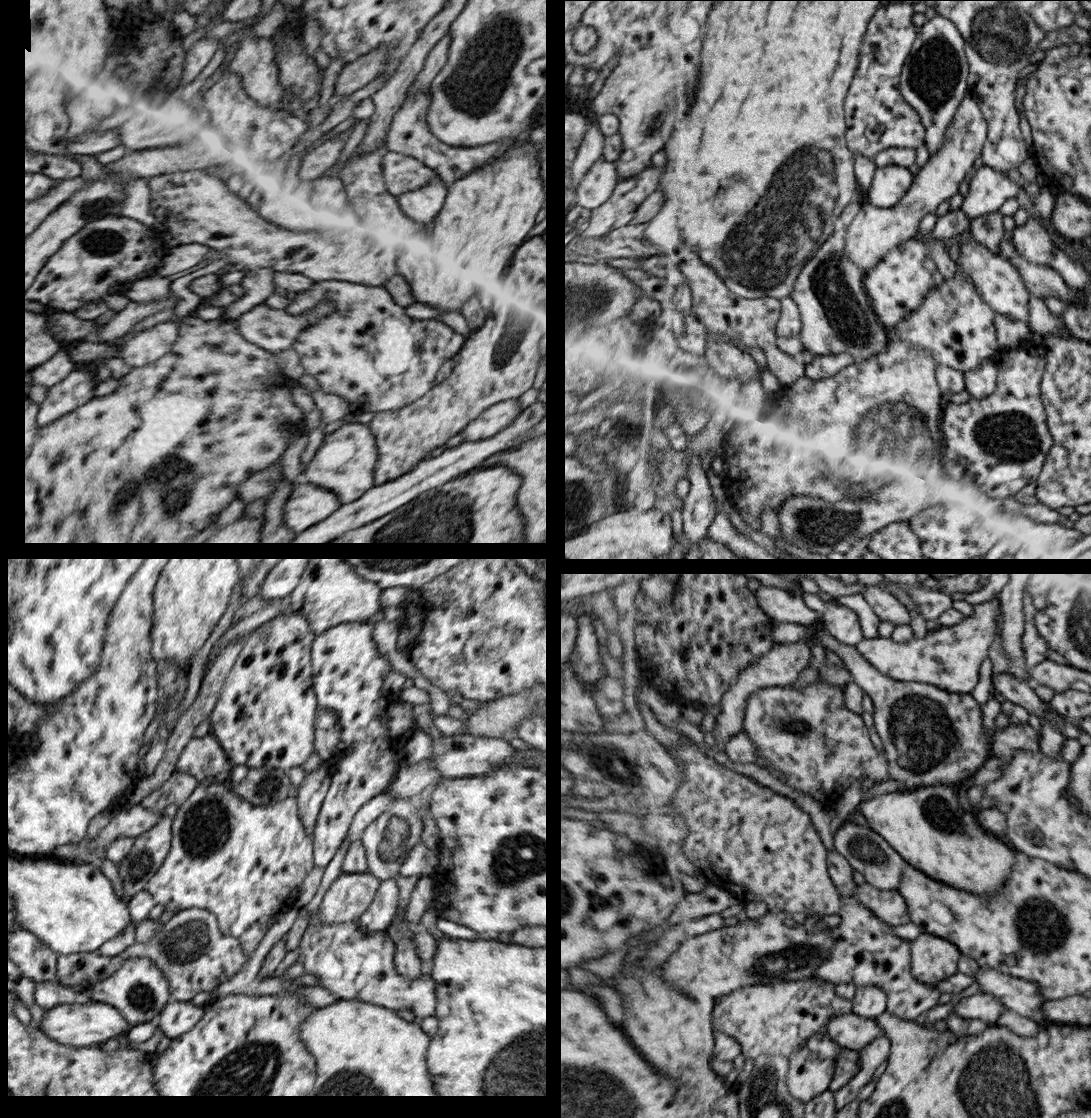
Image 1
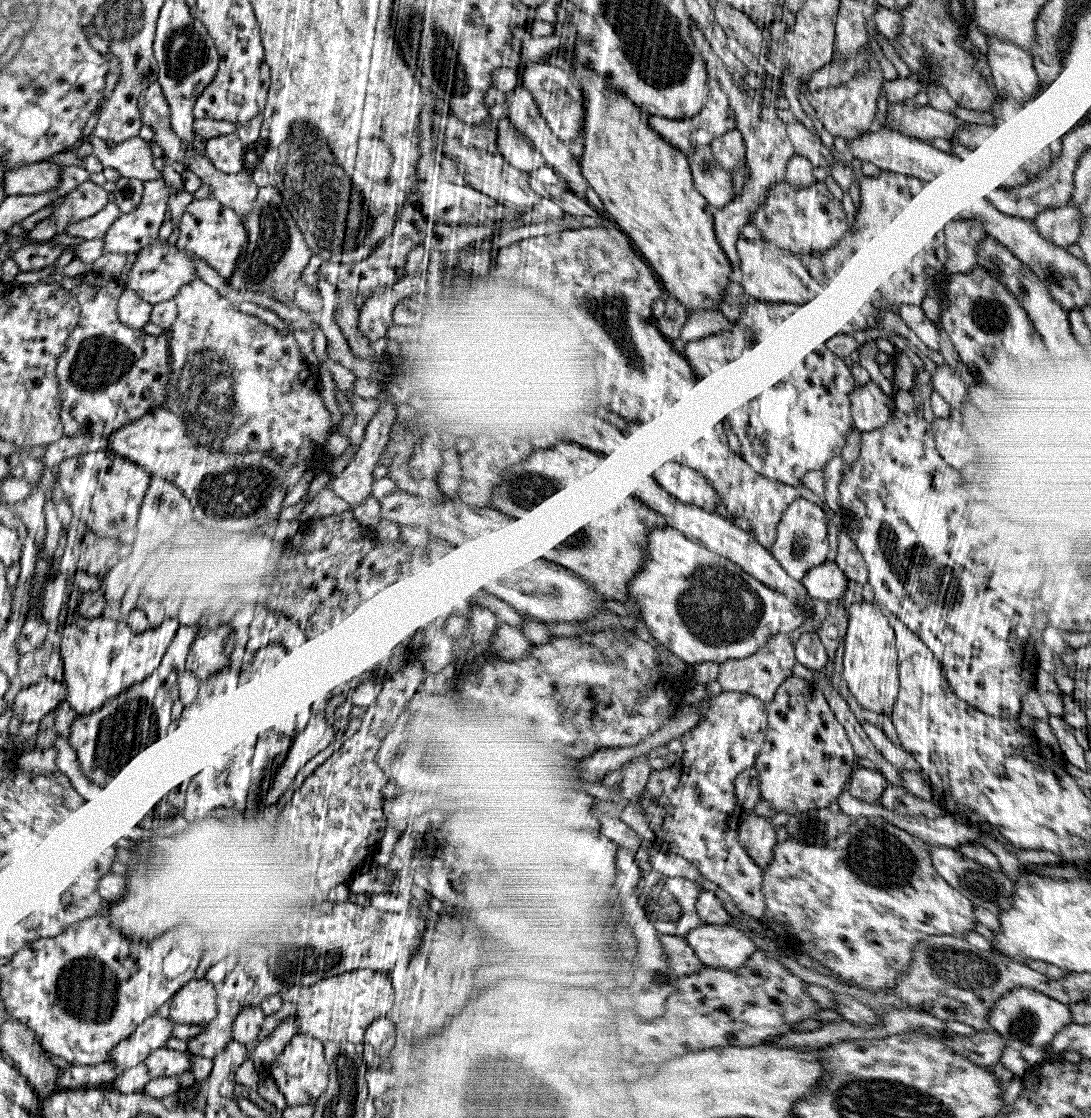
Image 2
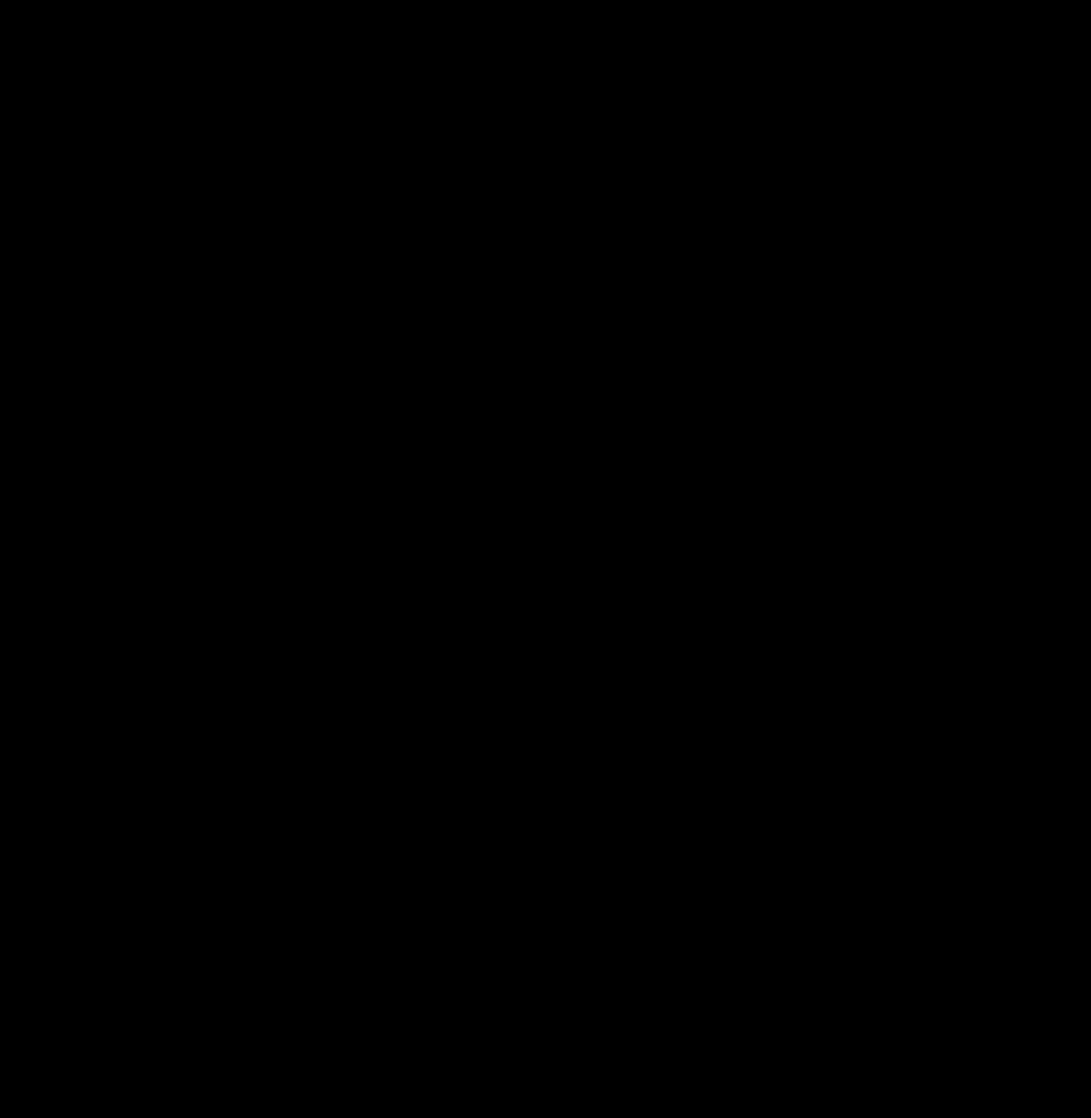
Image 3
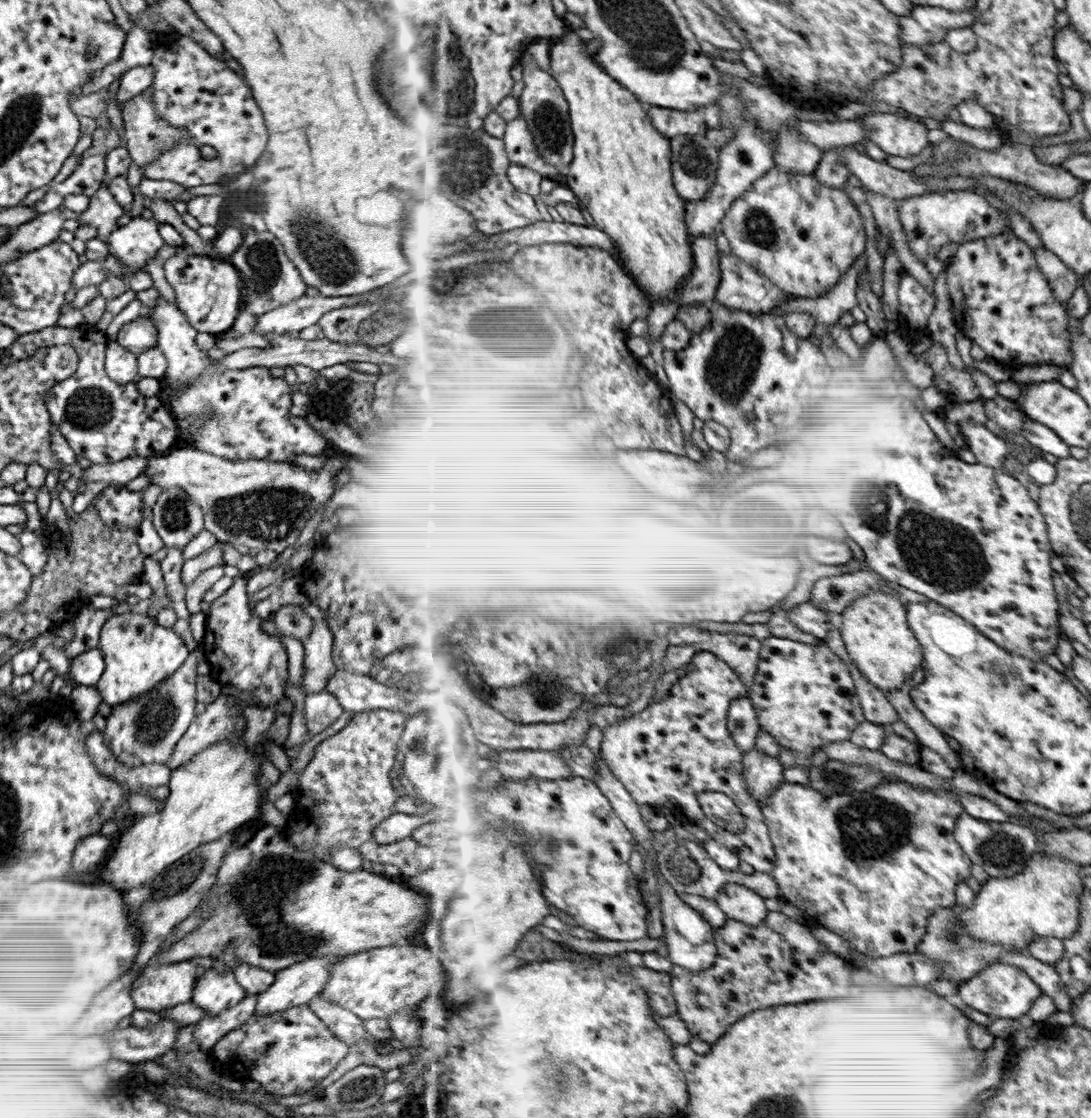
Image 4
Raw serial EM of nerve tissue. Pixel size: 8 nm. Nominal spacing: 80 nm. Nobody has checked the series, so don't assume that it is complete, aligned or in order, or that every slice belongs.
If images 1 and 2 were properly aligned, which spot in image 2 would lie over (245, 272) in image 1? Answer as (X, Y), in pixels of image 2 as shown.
(880, 340)

